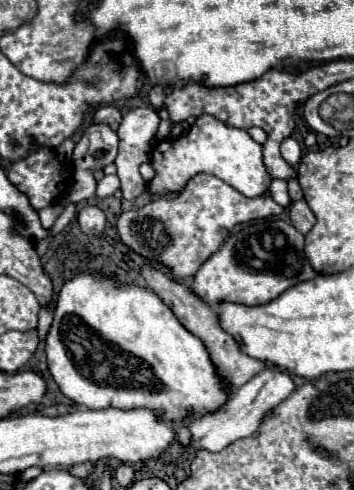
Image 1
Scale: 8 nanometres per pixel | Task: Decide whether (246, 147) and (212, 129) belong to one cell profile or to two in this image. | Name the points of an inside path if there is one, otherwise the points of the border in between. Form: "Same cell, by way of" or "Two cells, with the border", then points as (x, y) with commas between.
Same cell, by way of (236, 155)

